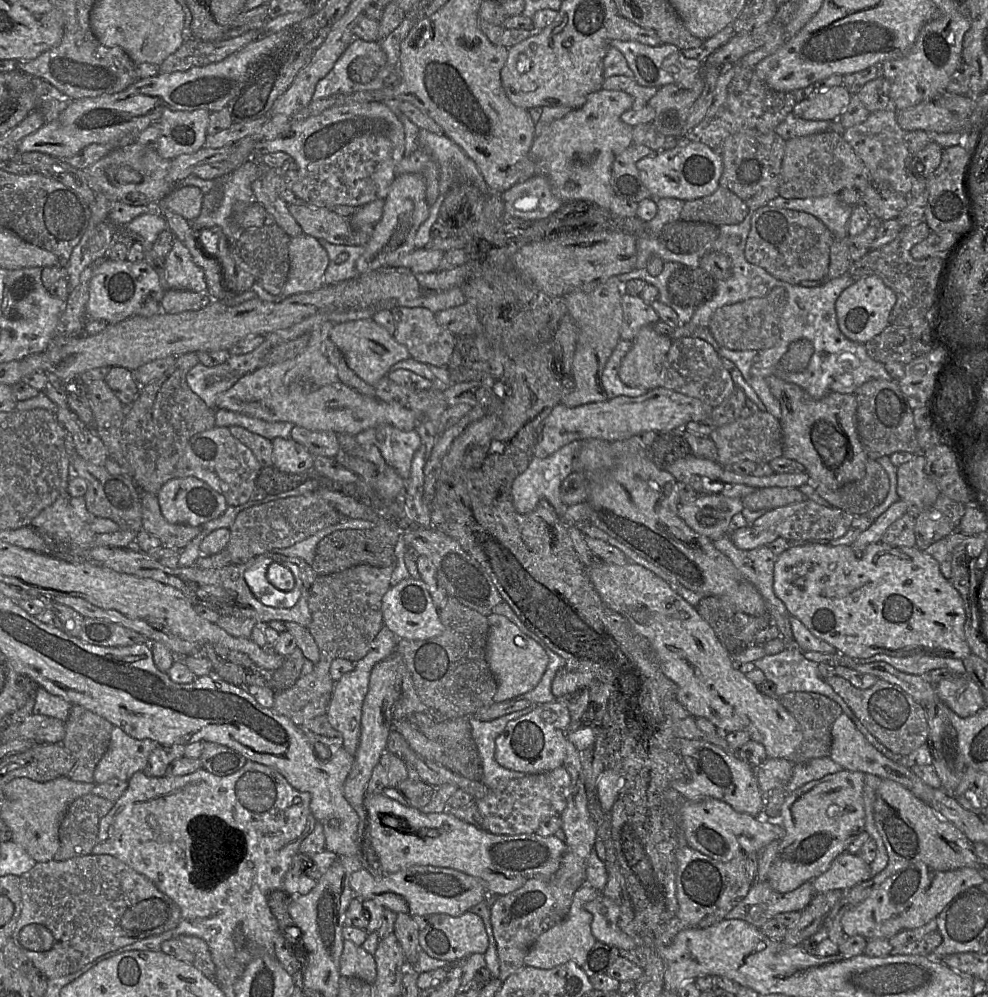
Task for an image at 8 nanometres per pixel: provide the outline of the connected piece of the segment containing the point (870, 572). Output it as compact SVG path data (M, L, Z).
M871 543L861 558L856 557L851 545L810 544L791 547L776 558L773 590L788 612L798 618L814 636L853 659L869 658L876 654L964 659L972 653L965 639L966 614L959 592L942 575L939 563L916 546Z

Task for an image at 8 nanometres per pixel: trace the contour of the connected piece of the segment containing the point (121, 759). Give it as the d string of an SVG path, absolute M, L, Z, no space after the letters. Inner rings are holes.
M114 726L109 747L94 770L94 783L110 779L129 781L134 773L143 771L150 753L158 745L151 739L135 739Z

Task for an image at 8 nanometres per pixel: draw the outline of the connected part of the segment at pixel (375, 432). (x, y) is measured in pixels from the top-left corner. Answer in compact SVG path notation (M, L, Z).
M382 424L364 430L355 437L362 446L376 446L388 466L405 481L409 478L414 454L421 445L420 436L415 430L402 431Z

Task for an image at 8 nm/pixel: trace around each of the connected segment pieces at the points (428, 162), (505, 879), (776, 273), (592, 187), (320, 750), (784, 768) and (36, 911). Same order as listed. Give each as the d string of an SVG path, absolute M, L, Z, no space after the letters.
M416 149L410 155L404 155L395 168L396 176L407 173L421 174L426 183L426 201L431 207L439 197L439 166L429 154Z
M382 793L366 795L363 805L371 843L386 874L414 865L453 868L481 879L489 895L505 895L530 879L551 878L566 851L565 842L554 835L493 834L456 818L449 811L423 813Z
M765 205L752 213L744 255L749 263L765 269L778 280L799 285L804 280L827 278L833 241L831 231L815 216Z
M600 89L591 93L581 108L553 121L535 137L530 149L535 174L548 180L553 194L563 203L587 200L610 210L615 196L612 164L633 143L634 127L621 120L621 115L632 105L633 98L625 91Z
M326 714L305 721L300 728L322 760L330 759L343 746L342 734L332 727Z
M768 758L755 768L759 788L766 799L777 788L785 788L791 779L794 763L785 758Z
M89 854L70 858L64 861L50 860L48 862L36 862L31 870L20 876L20 890L22 910L11 935L11 940L25 954L32 964L48 979L75 973L85 965L106 953L172 930L177 927L181 918L181 911L178 905L170 897L161 892L151 880L138 873L116 857L107 854Z

